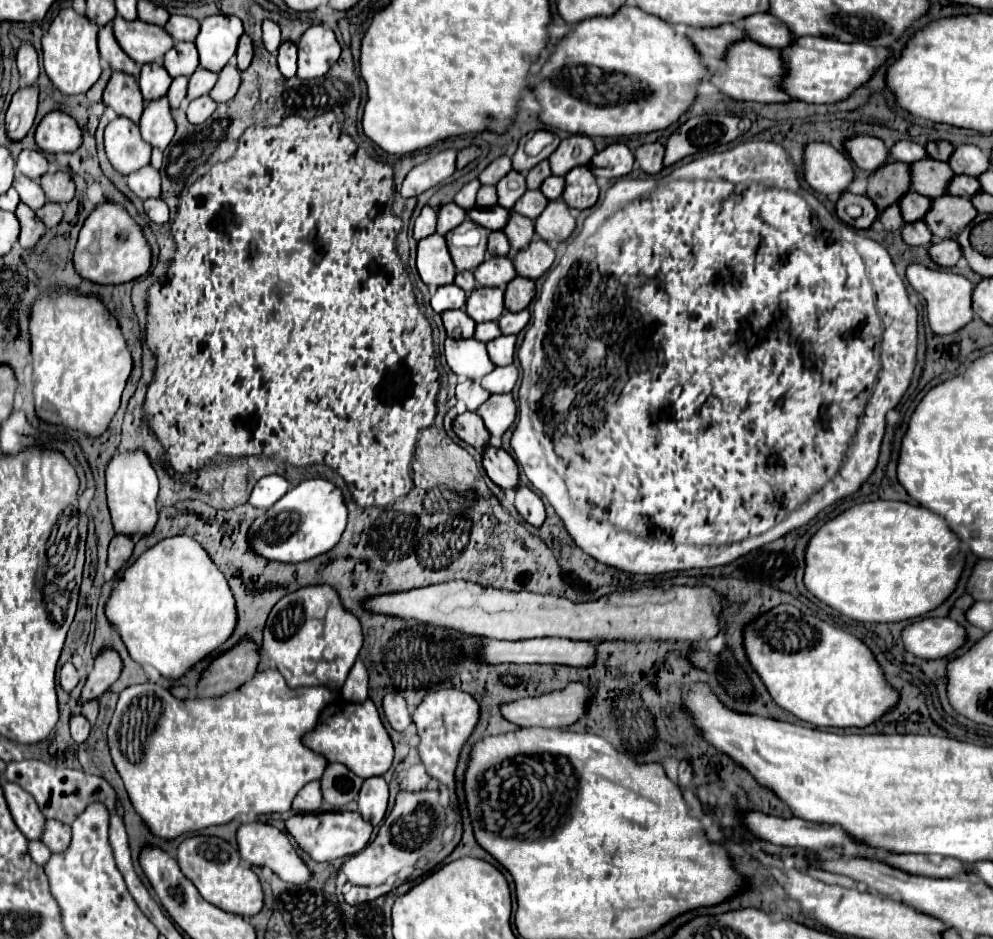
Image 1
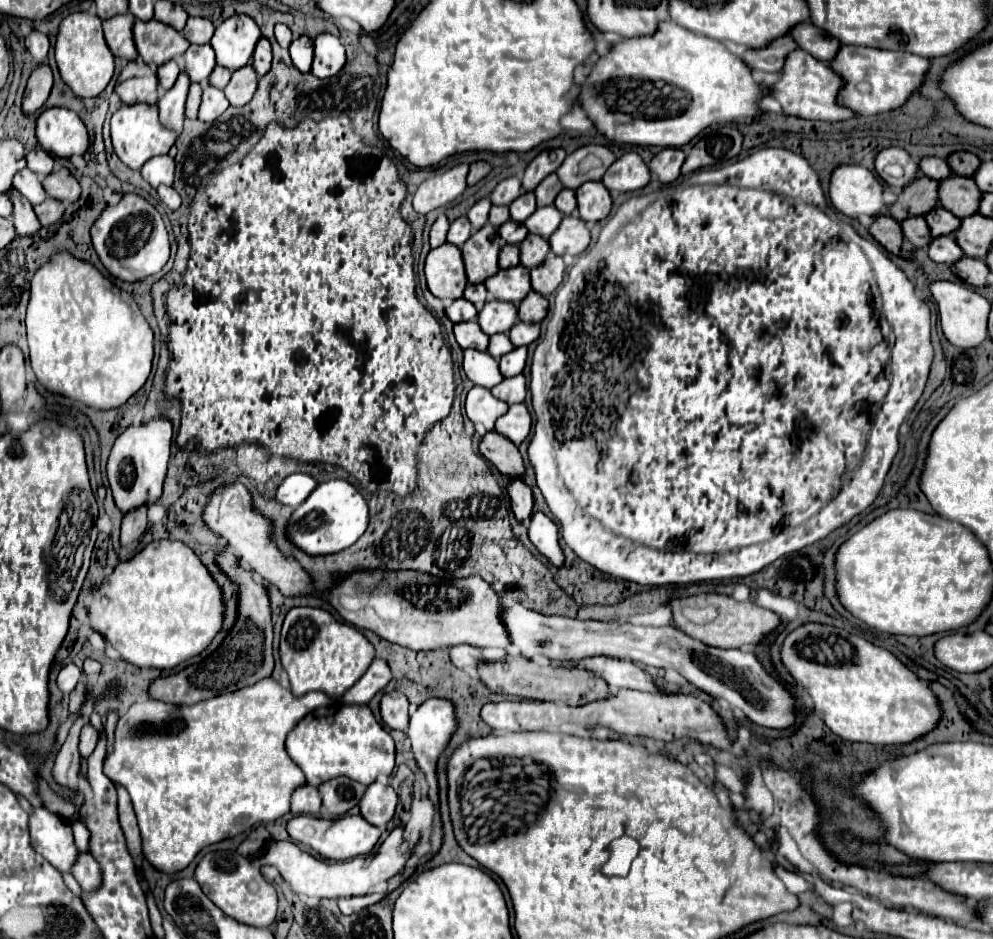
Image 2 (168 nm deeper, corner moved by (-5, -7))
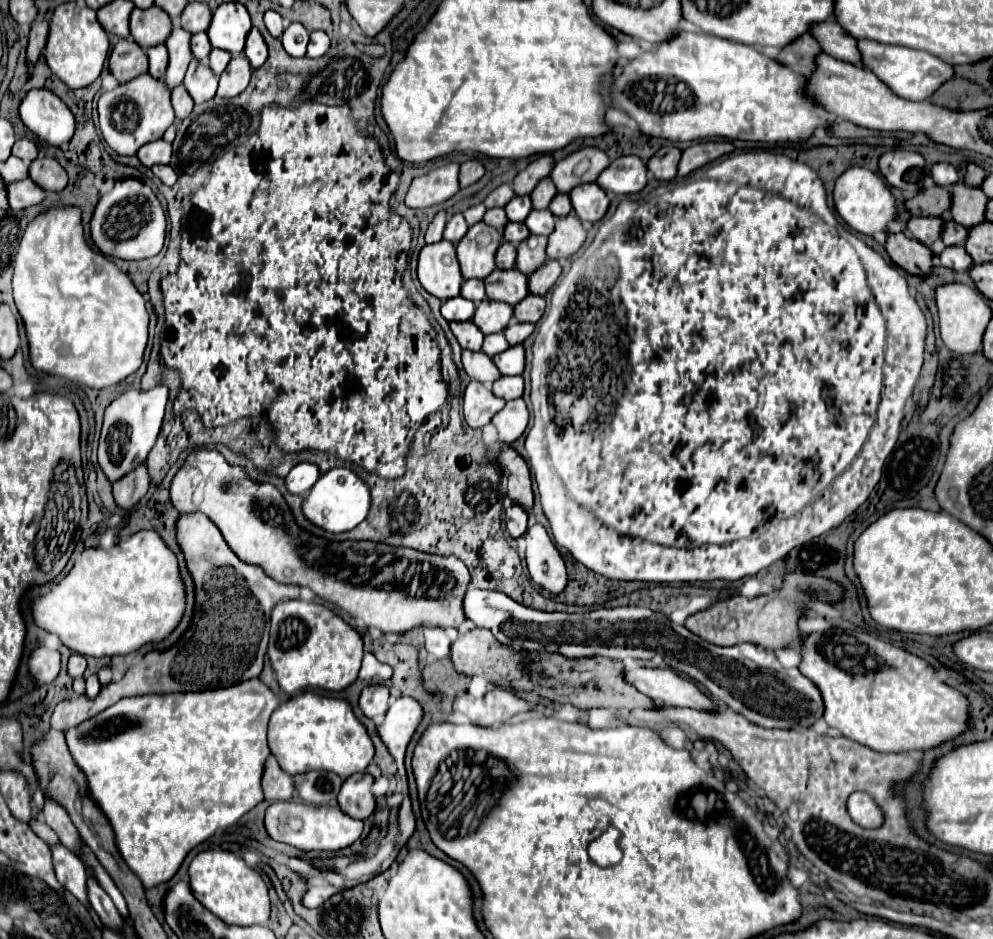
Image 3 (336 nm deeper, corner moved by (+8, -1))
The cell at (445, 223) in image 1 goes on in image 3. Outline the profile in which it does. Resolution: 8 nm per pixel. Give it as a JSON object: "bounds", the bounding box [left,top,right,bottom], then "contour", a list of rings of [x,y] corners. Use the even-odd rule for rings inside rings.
{"bounds":[444,214,468,244],"contour":[[[454,214],[454,216],[448,220],[448,224],[446,224],[444,238],[446,238],[448,242],[452,242],[452,244],[458,244],[460,238],[462,238],[466,232],[468,232],[468,224],[466,224],[464,216],[462,216],[462,214]]]}

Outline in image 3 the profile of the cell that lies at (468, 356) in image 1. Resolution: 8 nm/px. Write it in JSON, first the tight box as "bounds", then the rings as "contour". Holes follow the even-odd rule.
{"bounds":[462,350,500,386],"contour":[[[462,350],[462,366],[464,366],[464,372],[470,378],[474,378],[474,380],[478,380],[478,382],[482,382],[486,386],[490,386],[496,378],[500,378],[500,372],[494,366],[492,358],[486,356],[484,352]]]}

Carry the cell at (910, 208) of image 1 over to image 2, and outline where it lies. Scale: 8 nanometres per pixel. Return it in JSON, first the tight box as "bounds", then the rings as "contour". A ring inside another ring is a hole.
{"bounds":[925,206,961,238],"contour":[[[941,206],[935,208],[935,212],[929,212],[929,216],[925,216],[925,220],[933,232],[933,238],[949,236],[961,226],[961,218],[953,216],[949,210],[945,210]]]}

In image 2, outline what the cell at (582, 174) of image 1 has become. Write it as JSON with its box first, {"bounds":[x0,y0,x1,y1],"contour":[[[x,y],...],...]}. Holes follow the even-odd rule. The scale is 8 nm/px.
{"bounds":[577,182,611,222],"contour":[[[585,182],[577,192],[577,208],[585,222],[599,222],[611,212],[611,194],[601,182]]]}

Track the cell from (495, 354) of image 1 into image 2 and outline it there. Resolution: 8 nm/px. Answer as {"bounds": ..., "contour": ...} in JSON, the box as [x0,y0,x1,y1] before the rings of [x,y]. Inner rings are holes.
{"bounds":[499,346,527,378],"contour":[[[521,346],[521,348],[515,348],[513,352],[509,352],[507,356],[503,356],[499,360],[499,366],[501,366],[501,374],[505,378],[509,376],[517,376],[523,372],[527,364],[527,346]]]}

